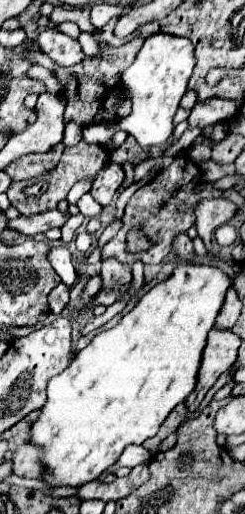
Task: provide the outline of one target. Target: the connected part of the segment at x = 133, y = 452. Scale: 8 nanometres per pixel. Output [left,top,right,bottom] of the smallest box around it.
[98,444,148,481]

